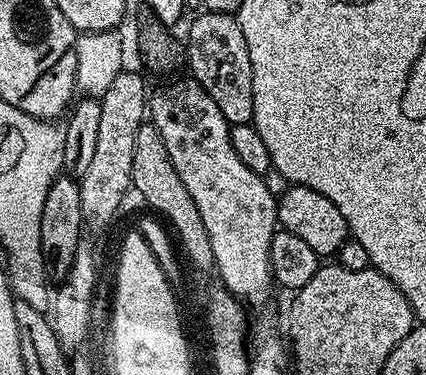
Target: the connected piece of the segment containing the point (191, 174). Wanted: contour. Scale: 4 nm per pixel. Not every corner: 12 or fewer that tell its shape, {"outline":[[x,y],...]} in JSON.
{"outline":[[191,79],[147,112],[245,306],[272,297],[277,198]]}

